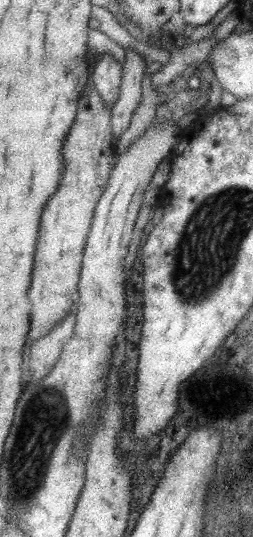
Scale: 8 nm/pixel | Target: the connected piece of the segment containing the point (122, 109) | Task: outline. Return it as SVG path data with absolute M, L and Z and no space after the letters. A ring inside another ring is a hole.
M125 48L126 59L122 66L122 84L117 102L111 108L111 128L115 144L123 132L129 128L131 118L142 101L141 83L145 74L147 62L134 48Z

